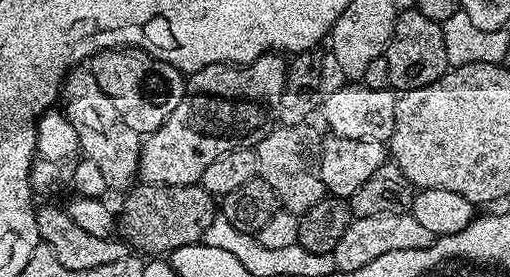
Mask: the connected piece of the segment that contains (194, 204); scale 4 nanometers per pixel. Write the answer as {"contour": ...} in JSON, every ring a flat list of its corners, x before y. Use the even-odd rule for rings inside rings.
{"contour":[[200,183,184,184,183,186,167,186,166,184,143,184,128,189,125,201,119,208,119,232,125,244,138,253,146,254,153,258,161,258,166,254,179,250,179,246,191,246,204,241,207,226,211,226,214,216,218,215,219,208,213,197]]}

